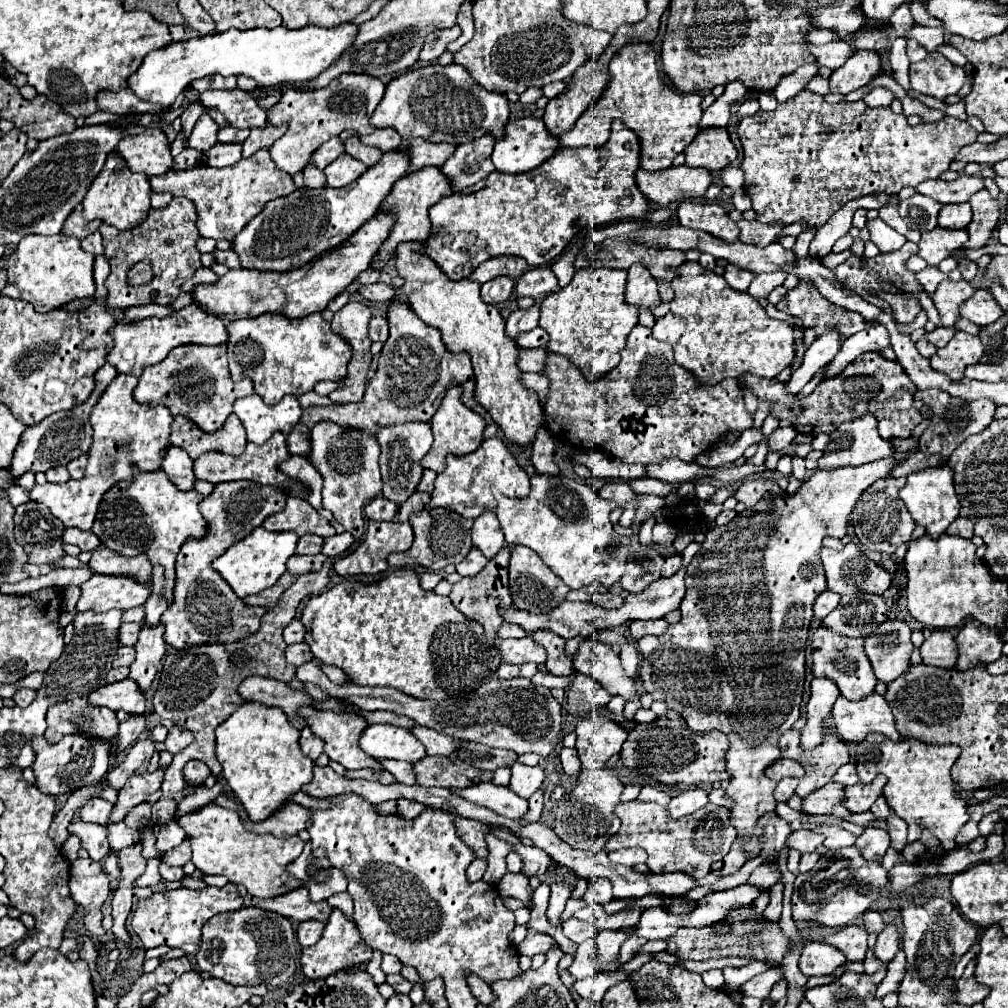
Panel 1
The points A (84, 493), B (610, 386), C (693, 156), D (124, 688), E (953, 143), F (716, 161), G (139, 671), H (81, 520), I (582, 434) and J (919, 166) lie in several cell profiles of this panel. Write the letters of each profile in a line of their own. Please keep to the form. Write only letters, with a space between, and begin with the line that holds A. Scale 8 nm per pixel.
A H
B I
C F
D
E J
G

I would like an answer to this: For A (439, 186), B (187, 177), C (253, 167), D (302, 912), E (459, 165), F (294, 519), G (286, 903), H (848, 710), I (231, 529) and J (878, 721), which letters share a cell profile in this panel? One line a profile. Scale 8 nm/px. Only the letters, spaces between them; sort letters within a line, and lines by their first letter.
A
B C
D G
E
F
H J
I

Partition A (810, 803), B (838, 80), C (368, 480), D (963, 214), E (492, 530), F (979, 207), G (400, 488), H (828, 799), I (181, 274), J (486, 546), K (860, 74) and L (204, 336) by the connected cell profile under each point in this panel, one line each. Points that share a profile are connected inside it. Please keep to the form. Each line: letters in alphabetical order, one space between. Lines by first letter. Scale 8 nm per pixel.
A H
B K
C
D
E J
F
G
I
L

